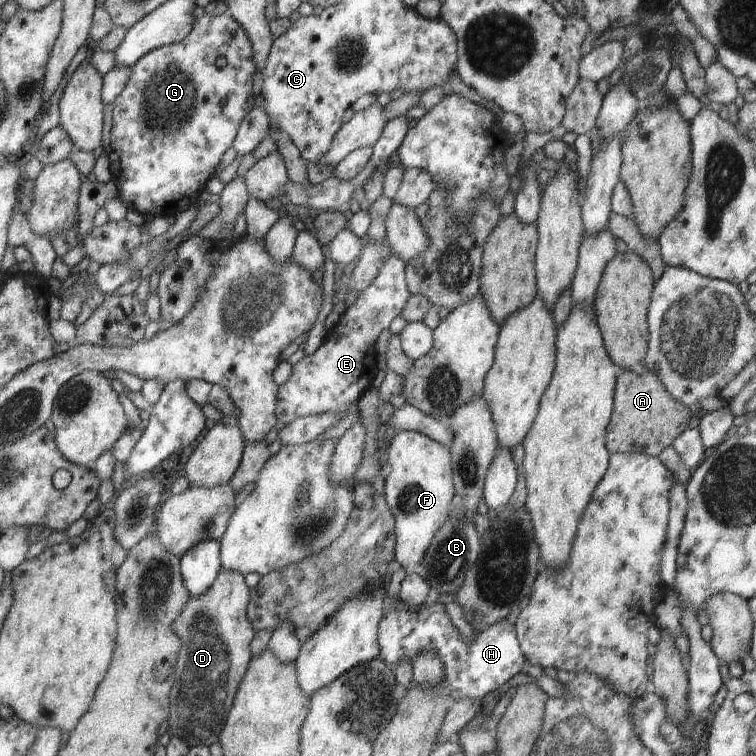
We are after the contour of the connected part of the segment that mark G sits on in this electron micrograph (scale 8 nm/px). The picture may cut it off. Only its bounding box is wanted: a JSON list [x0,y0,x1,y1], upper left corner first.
[108,12,259,219]

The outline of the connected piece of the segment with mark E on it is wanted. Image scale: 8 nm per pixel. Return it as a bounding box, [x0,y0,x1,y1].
[276,254,411,424]

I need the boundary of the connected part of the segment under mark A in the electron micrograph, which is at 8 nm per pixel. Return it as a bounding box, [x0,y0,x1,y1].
[606,364,691,457]

